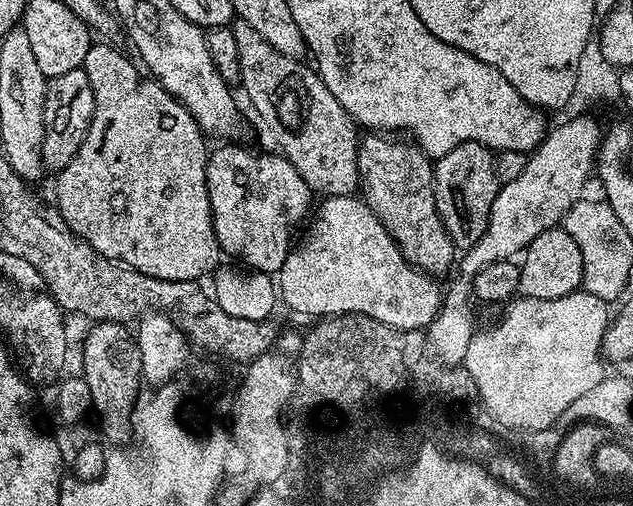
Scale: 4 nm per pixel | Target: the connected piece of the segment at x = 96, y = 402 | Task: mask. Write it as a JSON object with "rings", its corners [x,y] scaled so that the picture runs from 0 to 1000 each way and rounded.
{"rings":[[[152,636],[131,670],[131,733],[128,745],[141,761],[148,818],[156,818],[163,860],[175,879],[209,874],[207,818],[227,763],[223,698],[212,660],[193,638]]]}

